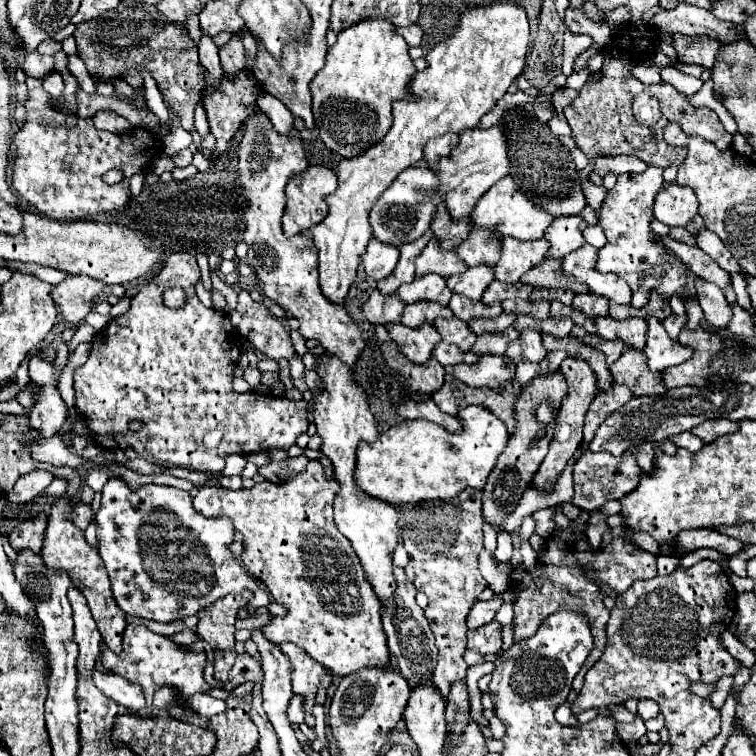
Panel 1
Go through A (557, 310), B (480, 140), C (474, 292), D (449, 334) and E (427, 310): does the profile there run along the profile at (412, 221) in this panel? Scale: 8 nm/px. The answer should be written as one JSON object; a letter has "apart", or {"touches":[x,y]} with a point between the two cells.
{"A":"apart","B":{"touches":[437,184]},"C":"apart","D":"apart","E":"apart"}

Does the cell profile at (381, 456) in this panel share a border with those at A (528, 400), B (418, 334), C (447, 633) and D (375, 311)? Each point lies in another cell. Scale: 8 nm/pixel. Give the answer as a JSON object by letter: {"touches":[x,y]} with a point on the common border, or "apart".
{"A":{"touches":[496,460]},"B":"apart","C":{"touches":[443,498]},"D":"apart"}

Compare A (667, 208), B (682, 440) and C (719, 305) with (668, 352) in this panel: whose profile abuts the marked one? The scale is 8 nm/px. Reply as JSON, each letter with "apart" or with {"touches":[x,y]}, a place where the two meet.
{"A":"apart","B":"apart","C":"apart"}

